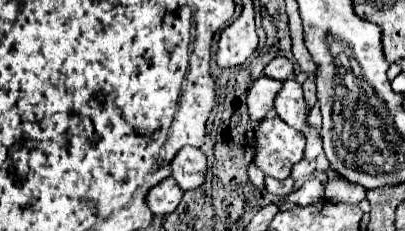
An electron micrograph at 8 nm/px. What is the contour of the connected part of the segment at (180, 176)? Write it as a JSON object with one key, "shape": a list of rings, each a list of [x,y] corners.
{"shape":[[[184,146],[172,160],[172,176],[182,186],[182,190],[192,190],[204,184],[208,160],[200,148]]]}

